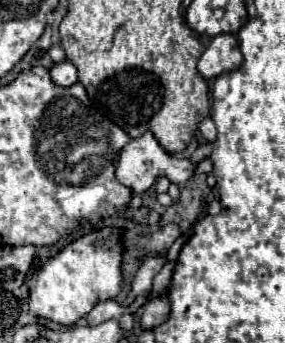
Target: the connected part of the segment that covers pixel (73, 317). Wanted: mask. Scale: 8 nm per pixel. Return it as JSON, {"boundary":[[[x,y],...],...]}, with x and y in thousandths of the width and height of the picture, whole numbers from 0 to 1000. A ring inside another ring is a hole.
{"boundary":[[[404,665],[333,671],[249,706],[137,787],[102,863],[102,910],[214,950],[270,945],[340,880],[389,875],[425,851],[425,735],[425,676]]]}

